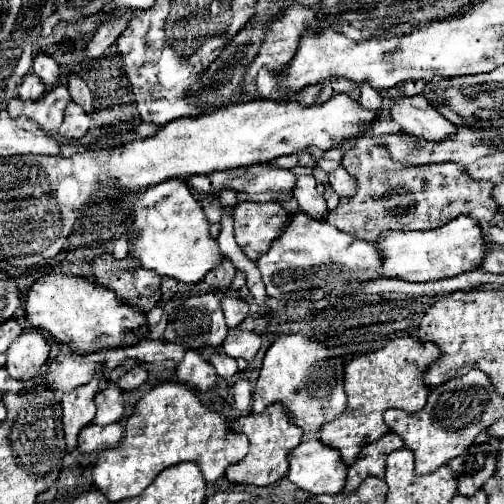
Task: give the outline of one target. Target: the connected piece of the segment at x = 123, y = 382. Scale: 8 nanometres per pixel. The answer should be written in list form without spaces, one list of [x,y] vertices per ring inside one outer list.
[[[133,367],[131,371],[127,371],[119,381],[117,381],[117,387],[119,389],[135,389],[139,387],[141,383],[145,383],[147,379],[147,371],[141,369],[141,367]]]

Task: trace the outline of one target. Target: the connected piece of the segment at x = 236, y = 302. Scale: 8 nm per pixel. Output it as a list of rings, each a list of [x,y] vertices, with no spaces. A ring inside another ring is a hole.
[[[223,297],[221,301],[223,305],[223,313],[225,313],[225,321],[227,325],[233,329],[237,327],[249,313],[249,305],[243,299],[233,299],[233,297]]]

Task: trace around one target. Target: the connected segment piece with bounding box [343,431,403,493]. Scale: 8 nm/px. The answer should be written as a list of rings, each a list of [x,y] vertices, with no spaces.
[[[389,431],[381,439],[365,445],[365,449],[361,449],[357,461],[347,471],[347,483],[345,483],[343,493],[353,493],[357,489],[357,485],[369,475],[375,475],[375,477],[383,479],[385,477],[387,455],[395,449],[401,449],[401,447],[403,447],[403,441],[393,431]]]

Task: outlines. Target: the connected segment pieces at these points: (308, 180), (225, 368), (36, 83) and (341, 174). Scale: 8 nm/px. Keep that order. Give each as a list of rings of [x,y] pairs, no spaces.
[[[301,175],[301,177],[297,177],[293,195],[295,195],[301,211],[305,211],[307,215],[311,215],[315,219],[323,219],[327,213],[327,205],[325,205],[325,199],[317,193],[315,185],[317,183],[315,183],[313,175]]]
[[[221,351],[213,353],[213,355],[209,357],[209,363],[215,367],[217,375],[221,375],[221,377],[231,377],[231,375],[235,375],[235,373],[239,371],[239,369],[237,369],[237,361],[235,361],[233,357],[221,353]]]
[[[29,73],[29,75],[23,79],[21,87],[19,87],[19,99],[21,99],[21,101],[29,101],[29,99],[35,101],[35,99],[41,97],[45,91],[47,91],[47,89],[45,89],[45,85],[41,83],[41,79],[37,79],[37,75]]]
[[[343,165],[329,173],[329,185],[335,189],[335,193],[339,197],[355,195],[355,179],[347,173],[347,169]]]

